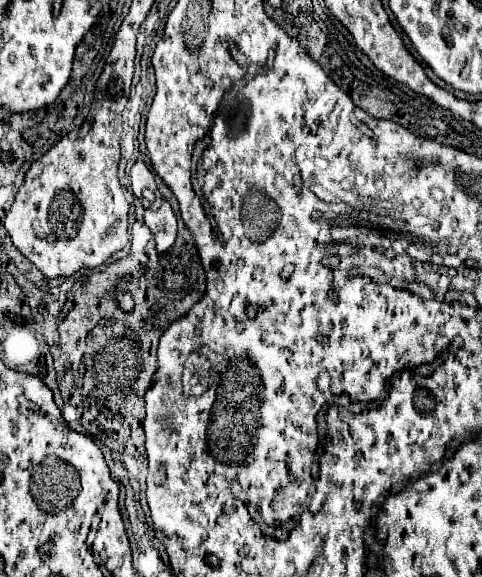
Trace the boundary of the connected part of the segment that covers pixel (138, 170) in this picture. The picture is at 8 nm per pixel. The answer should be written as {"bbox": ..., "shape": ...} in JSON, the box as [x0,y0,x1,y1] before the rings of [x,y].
{"bbox":[130,161,158,199],"shape":[[[144,161],[134,163],[134,167],[130,169],[130,179],[132,179],[132,191],[134,191],[134,195],[138,199],[142,199],[144,189],[158,191],[158,187],[154,183],[154,175],[150,173],[150,169],[148,169],[148,165]]]}

